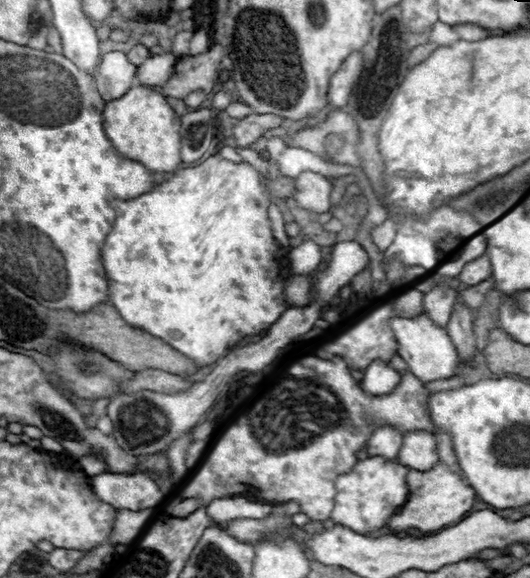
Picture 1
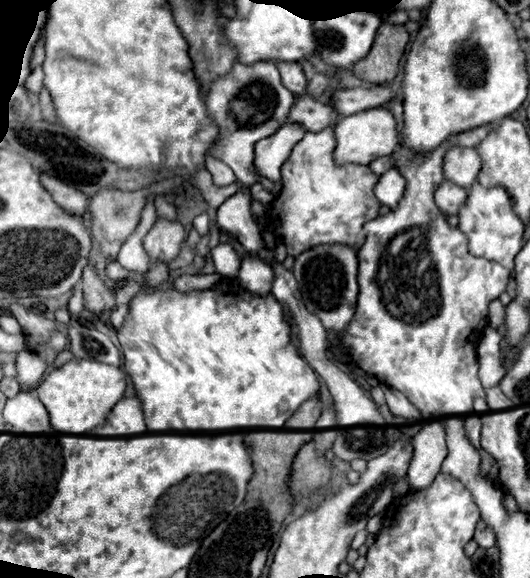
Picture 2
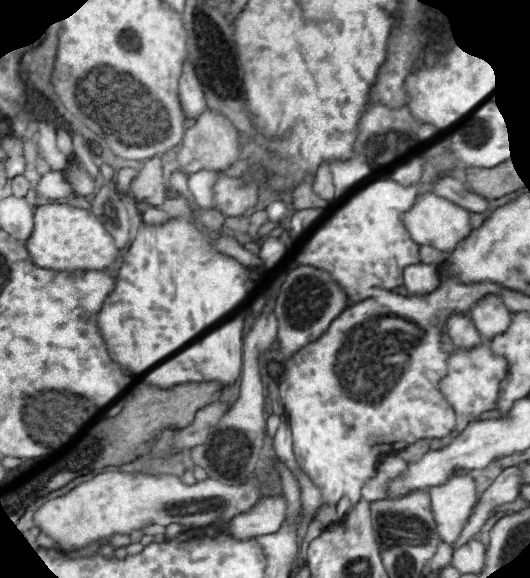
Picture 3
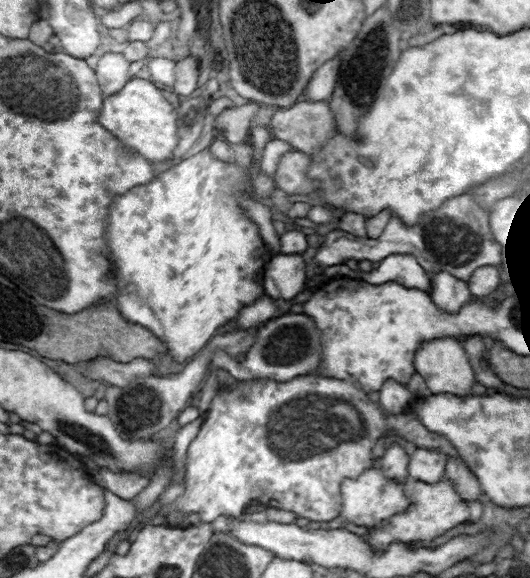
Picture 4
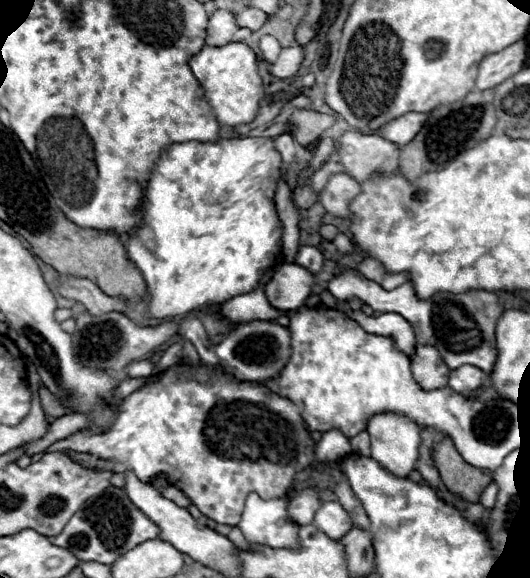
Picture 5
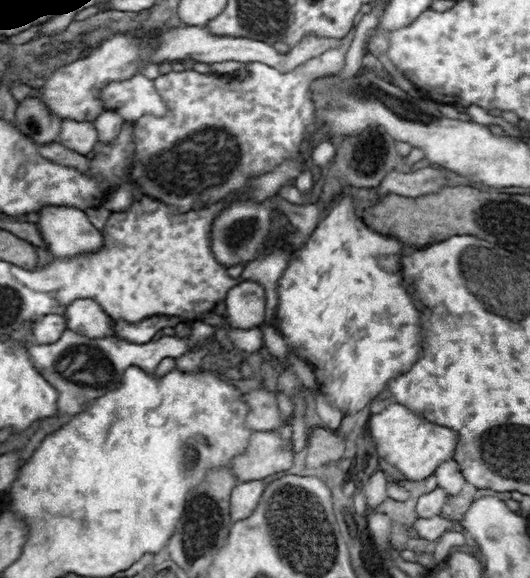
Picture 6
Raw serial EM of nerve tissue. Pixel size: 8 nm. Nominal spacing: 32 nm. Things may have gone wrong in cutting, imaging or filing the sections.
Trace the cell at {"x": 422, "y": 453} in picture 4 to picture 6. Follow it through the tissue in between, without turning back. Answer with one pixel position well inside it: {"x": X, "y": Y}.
{"x": 79, "y": 136}

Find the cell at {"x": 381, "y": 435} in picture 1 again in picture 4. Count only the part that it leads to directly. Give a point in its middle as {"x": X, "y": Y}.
{"x": 394, "y": 465}

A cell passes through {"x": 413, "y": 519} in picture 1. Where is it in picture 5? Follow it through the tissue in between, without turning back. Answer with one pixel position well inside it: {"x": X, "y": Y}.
{"x": 319, "y": 561}

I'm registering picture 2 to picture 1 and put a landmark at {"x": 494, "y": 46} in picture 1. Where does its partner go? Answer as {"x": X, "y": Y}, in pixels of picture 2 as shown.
{"x": 53, "y": 34}

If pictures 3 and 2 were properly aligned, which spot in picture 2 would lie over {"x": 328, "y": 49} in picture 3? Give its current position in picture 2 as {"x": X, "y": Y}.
{"x": 140, "y": 72}

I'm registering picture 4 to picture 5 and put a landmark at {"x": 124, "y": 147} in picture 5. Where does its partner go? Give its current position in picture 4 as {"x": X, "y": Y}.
{"x": 76, "y": 223}

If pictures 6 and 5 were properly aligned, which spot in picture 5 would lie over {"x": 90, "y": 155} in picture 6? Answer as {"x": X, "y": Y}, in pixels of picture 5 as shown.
{"x": 333, "y": 499}

